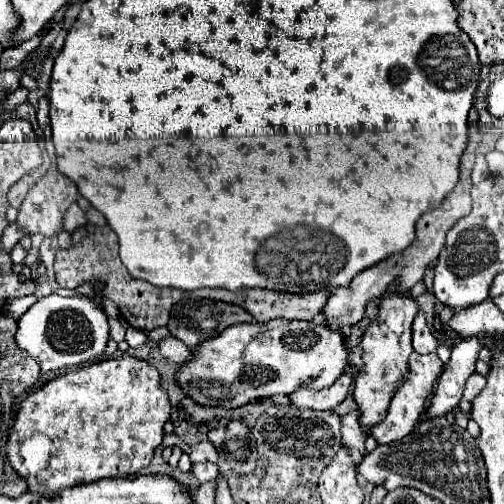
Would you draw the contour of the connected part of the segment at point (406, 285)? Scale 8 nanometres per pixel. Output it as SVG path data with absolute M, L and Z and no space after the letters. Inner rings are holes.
M471 130L469 132L469 140L467 140L467 148L461 156L461 164L459 164L459 182L457 186L447 194L447 198L435 208L435 210L429 210L425 212L419 220L417 220L417 238L415 242L405 248L401 254L395 254L391 258L385 258L381 260L379 264L371 266L369 270L363 270L359 276L353 278L351 286L349 288L333 288L331 290L331 296L327 300L327 304L323 306L323 314L325 314L325 322L327 326L331 328L343 328L343 326L355 326L357 322L363 320L363 314L365 314L365 306L369 304L369 300L377 300L377 298L383 298L389 284L393 284L395 280L399 280L399 294L405 294L409 292L421 278L423 278L423 272L425 268L429 266L429 262L435 262L441 248L445 246L445 236L449 232L449 228L463 216L467 216L471 212L471 196L469 196L469 190L471 190L471 168L473 168L473 162L475 162L475 150L477 150L477 144L479 140L483 138L481 130Z

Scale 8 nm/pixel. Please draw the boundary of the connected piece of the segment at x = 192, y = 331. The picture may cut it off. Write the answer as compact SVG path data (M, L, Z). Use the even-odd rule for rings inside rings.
M179 300L171 308L171 320L169 320L169 332L179 338L189 350L197 348L203 340L215 338L225 328L237 322L251 322L251 316L227 302L217 300Z

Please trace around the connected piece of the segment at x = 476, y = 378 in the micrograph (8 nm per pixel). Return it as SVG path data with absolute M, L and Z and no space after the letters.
M473 374L471 378L469 378L469 382L467 382L467 388L465 388L465 394L463 394L463 398L465 400L473 400L483 388L485 388L485 384L487 384L487 380L483 378L483 376L479 376L479 374Z

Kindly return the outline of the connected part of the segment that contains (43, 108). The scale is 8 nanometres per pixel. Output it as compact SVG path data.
M41 96L39 98L39 108L37 108L37 122L39 122L39 128L45 132L45 138L49 138L49 100L47 96Z

